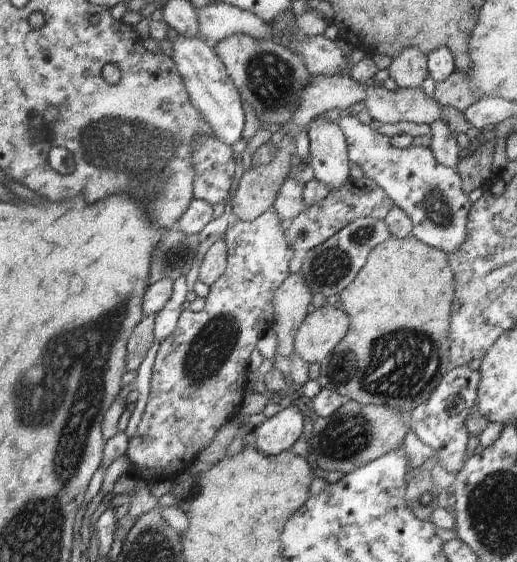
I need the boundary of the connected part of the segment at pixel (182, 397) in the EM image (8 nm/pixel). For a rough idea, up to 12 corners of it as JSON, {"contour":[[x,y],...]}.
{"contour":[[273,207],[228,227],[203,311],[159,345],[126,453],[188,471],[239,415],[295,256]]}

